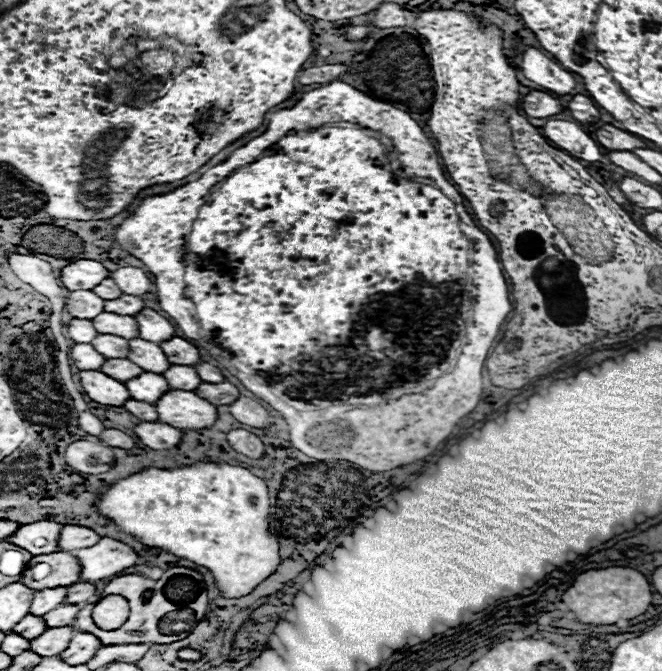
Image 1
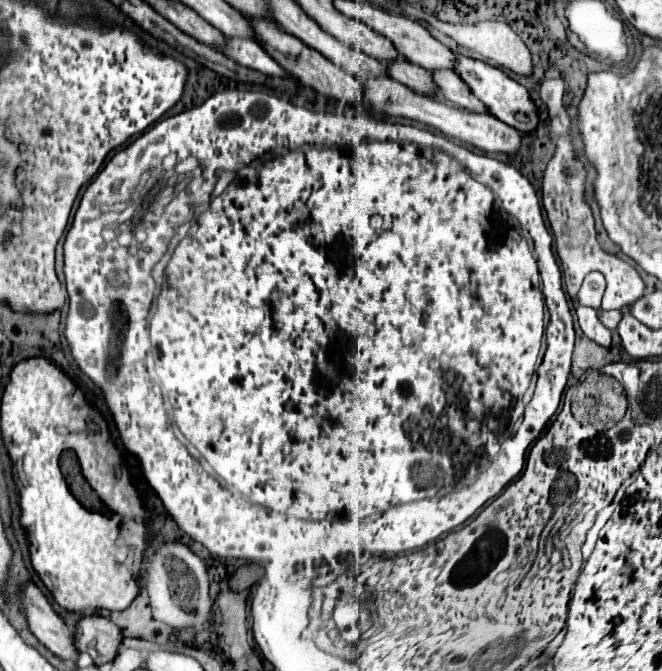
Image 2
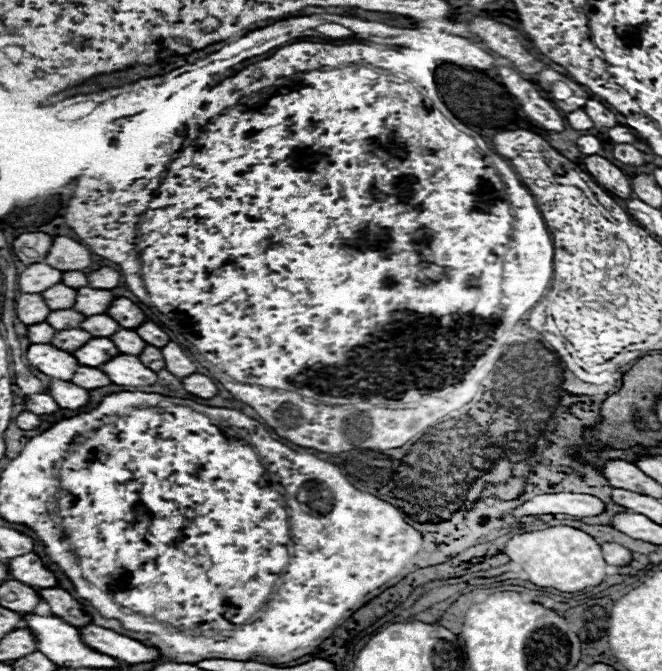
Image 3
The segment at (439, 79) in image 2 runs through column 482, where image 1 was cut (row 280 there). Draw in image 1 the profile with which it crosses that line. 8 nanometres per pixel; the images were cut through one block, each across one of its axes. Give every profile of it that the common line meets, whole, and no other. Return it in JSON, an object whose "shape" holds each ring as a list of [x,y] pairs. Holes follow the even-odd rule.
{"shape":[[[106,278],[102,284],[98,284],[98,286],[94,288],[94,292],[100,294],[100,298],[104,298],[104,300],[120,298],[120,294],[122,294],[122,290],[116,286],[116,282],[114,282],[112,278]]]}

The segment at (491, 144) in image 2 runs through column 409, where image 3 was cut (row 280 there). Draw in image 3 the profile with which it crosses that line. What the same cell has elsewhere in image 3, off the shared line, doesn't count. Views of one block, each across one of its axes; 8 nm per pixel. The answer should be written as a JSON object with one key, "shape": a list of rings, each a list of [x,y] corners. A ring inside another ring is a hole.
{"shape":[[[100,268],[100,270],[94,270],[88,274],[88,284],[92,288],[100,288],[100,290],[112,290],[118,286],[118,280],[120,280],[120,274],[114,270],[114,268]]]}

